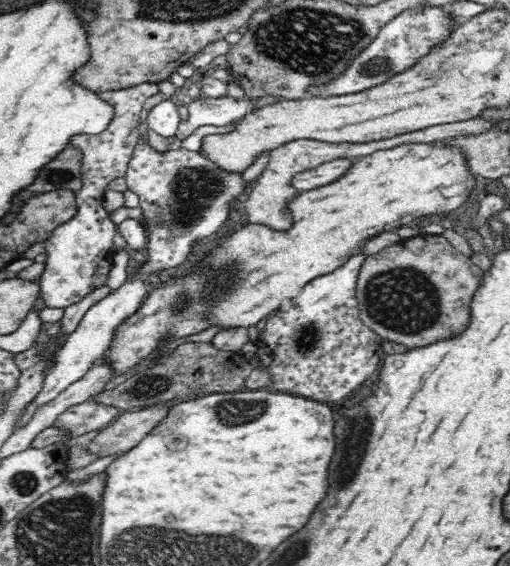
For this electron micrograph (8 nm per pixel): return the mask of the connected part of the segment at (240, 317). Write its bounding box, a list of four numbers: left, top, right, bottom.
[102,141,476,376]

